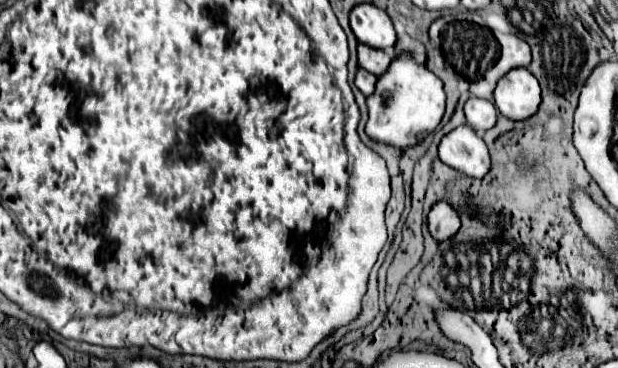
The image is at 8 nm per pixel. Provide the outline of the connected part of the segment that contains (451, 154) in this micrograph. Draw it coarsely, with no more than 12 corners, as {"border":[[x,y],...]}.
{"border":[[458,126],[438,146],[440,160],[472,178],[490,172],[490,152]]}

